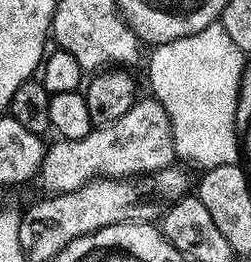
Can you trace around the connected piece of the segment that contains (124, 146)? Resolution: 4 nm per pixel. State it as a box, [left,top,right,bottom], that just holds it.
[38,96,174,196]

